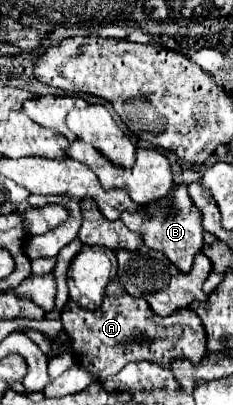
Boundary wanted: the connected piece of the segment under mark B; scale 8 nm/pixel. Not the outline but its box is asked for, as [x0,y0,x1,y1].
[121,183,203,273]

